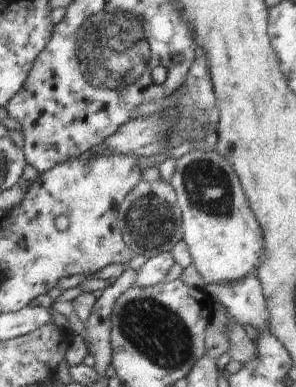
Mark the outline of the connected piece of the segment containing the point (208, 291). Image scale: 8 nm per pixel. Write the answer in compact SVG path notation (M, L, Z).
M256 274L247 276L243 281L206 284L201 295L208 295L214 302L224 305L229 318L236 323L242 326L250 324L259 333L270 332L270 315Z

